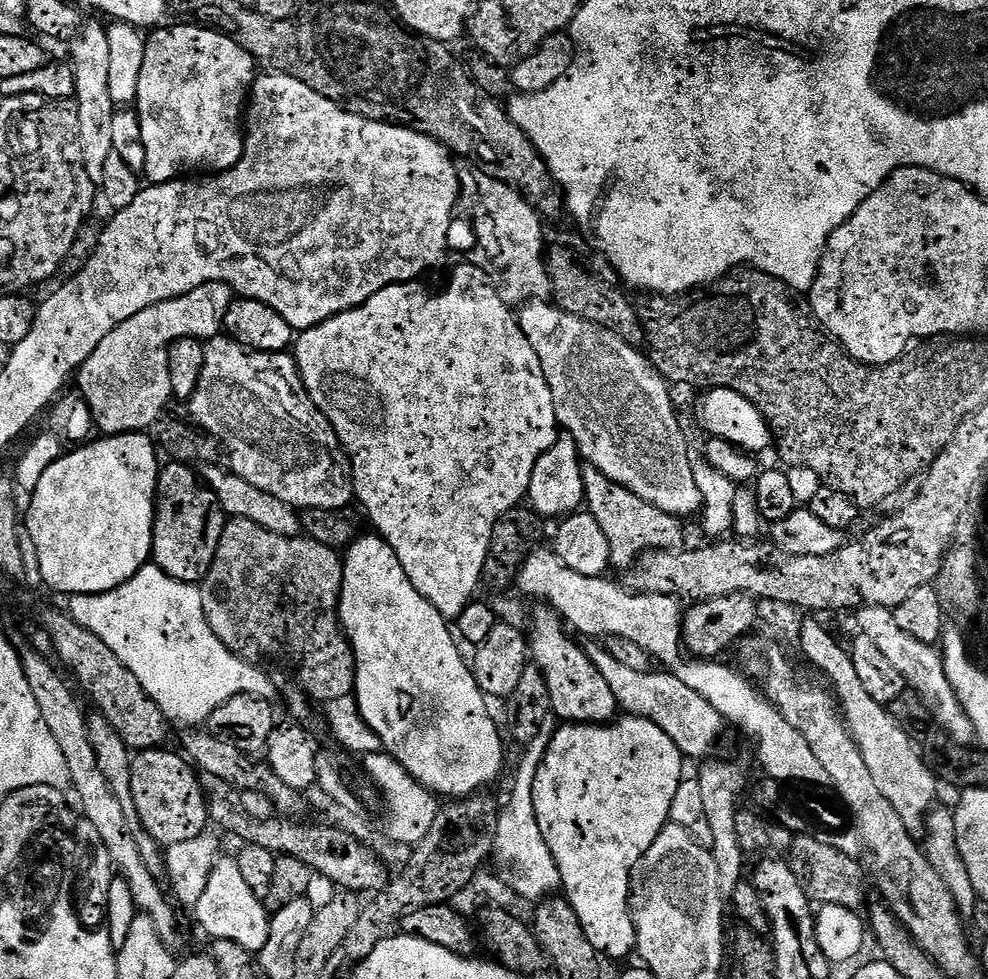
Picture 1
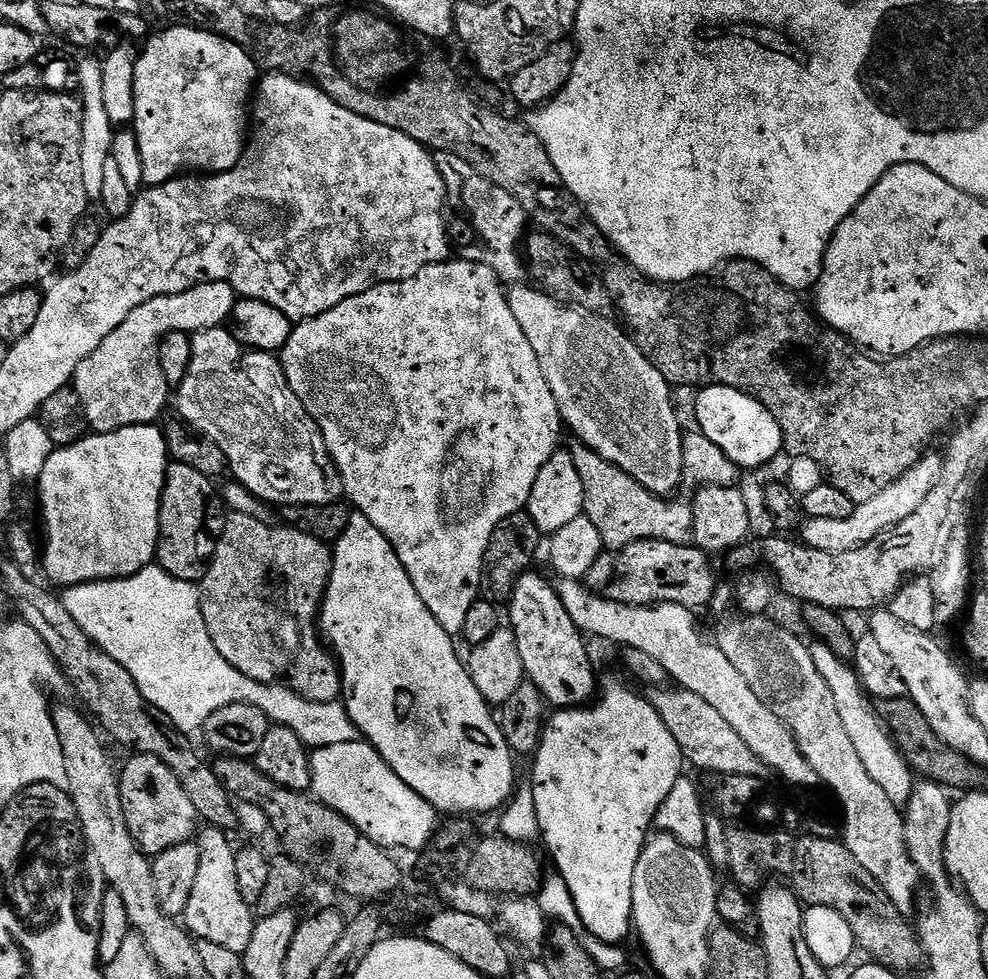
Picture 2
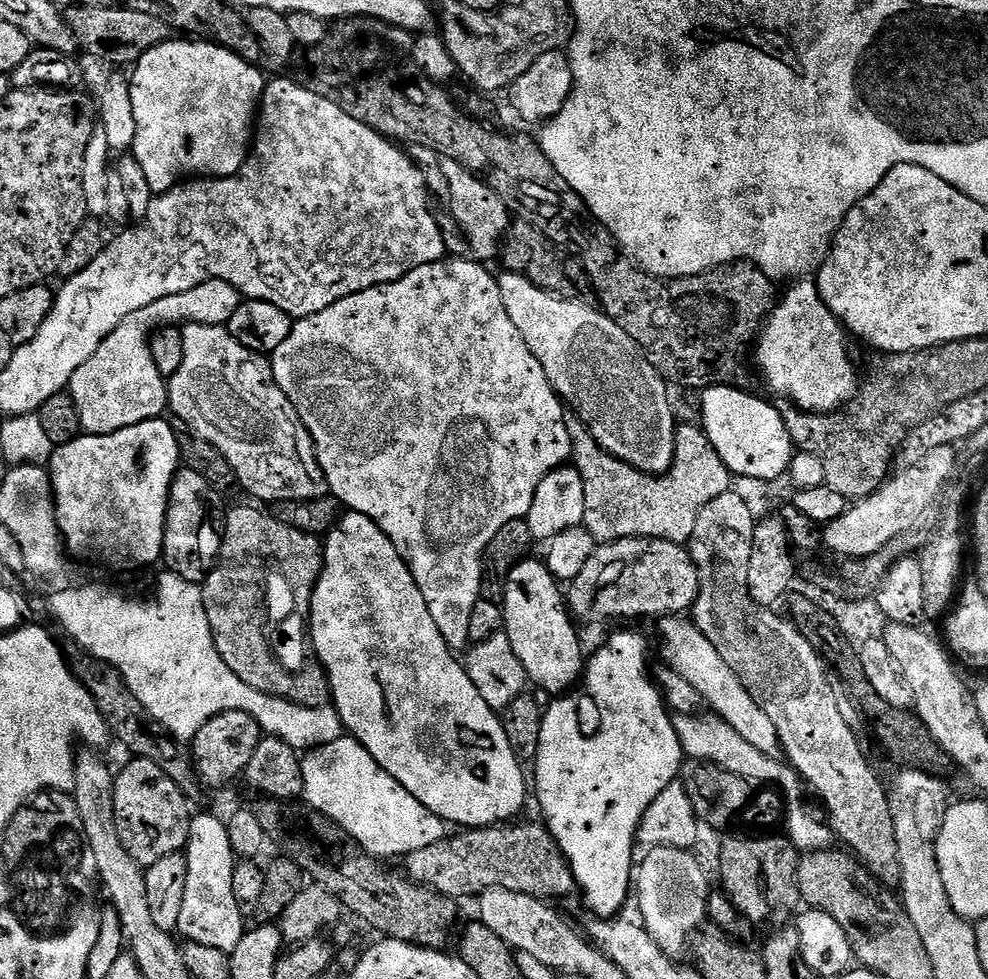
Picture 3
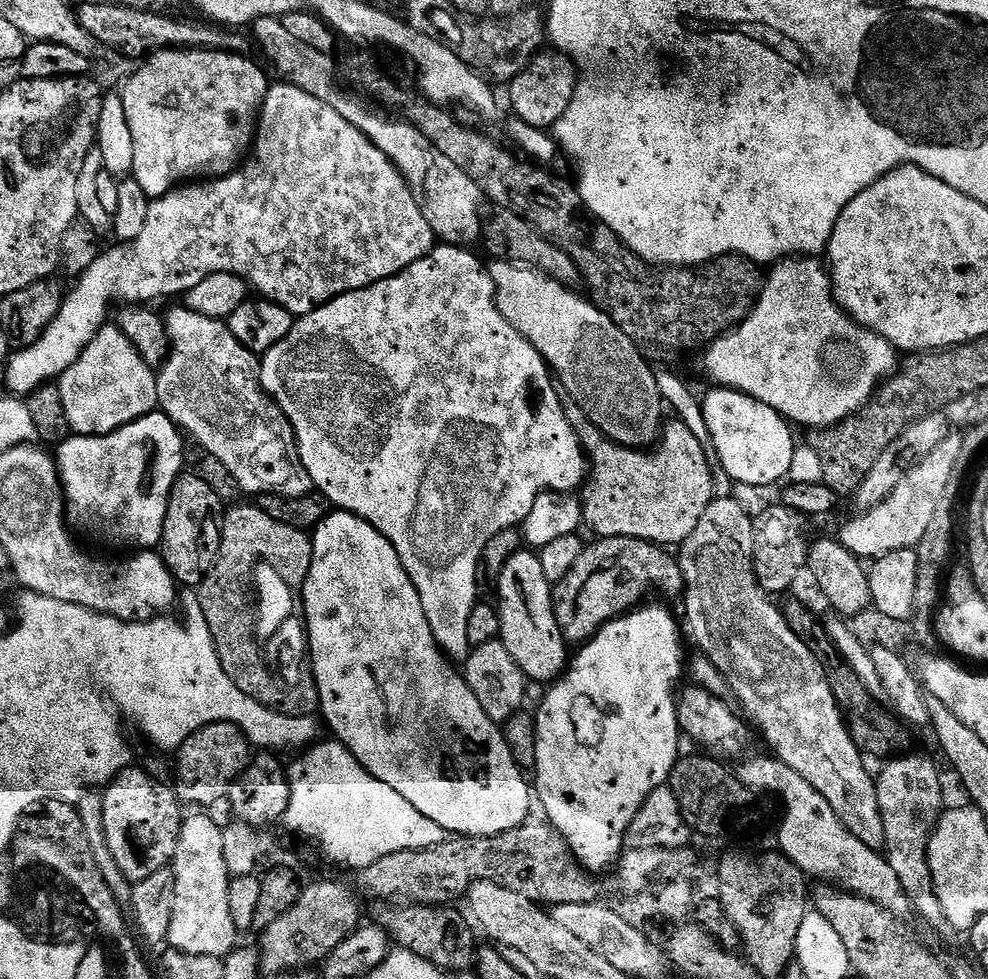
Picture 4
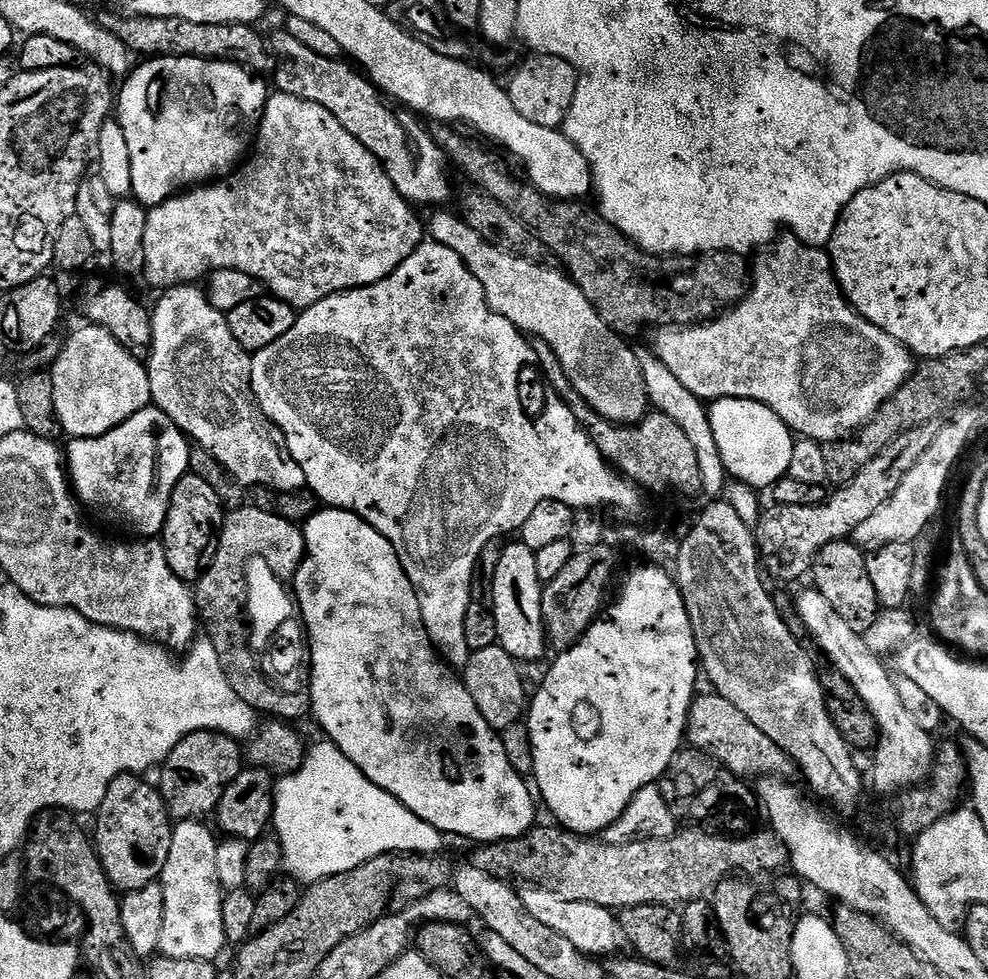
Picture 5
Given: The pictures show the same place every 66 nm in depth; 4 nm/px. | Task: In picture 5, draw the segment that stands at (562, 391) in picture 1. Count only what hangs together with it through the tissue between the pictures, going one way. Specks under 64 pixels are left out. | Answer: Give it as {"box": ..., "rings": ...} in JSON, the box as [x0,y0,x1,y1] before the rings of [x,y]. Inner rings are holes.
{"box":[430,210,650,426],"rings":[[[436,210],[430,224],[430,236],[433,241],[458,254],[462,262],[482,282],[488,304],[499,316],[510,321],[515,328],[525,334],[531,334],[536,340],[544,340],[560,360],[566,378],[572,384],[572,389],[589,405],[600,417],[606,418],[612,424],[627,426],[637,424],[650,411],[648,395],[646,394],[645,379],[642,378],[641,364],[636,350],[632,350],[619,333],[612,330],[608,323],[596,312],[596,307],[589,302],[586,294],[563,271],[555,272],[547,268],[547,263],[525,260],[511,250],[505,250],[501,245],[486,242],[478,230],[472,228],[467,219],[459,220],[448,210]]]}

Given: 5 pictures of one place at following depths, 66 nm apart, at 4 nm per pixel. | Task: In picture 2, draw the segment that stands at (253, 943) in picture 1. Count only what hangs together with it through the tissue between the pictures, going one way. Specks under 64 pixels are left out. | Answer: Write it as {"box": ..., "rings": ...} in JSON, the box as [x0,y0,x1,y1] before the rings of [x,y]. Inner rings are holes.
{"box":[182,826,254,954],"rings":[[[211,826],[205,827],[199,833],[198,878],[194,878],[190,902],[186,902],[182,924],[197,941],[217,943],[231,952],[242,954],[252,941],[254,912],[238,890],[238,878],[234,878],[236,852],[228,845],[228,840],[224,836],[227,835],[221,829]]]}

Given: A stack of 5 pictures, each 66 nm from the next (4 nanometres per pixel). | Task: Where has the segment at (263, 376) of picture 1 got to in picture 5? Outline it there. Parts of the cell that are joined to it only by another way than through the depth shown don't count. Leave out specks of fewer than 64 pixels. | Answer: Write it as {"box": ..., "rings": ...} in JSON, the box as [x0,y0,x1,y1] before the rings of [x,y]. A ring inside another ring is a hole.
{"box":[146,283,306,492],"rings":[[[195,283],[177,284],[175,288],[167,289],[167,291],[165,291],[163,293],[163,295],[161,295],[164,297],[162,297],[161,300],[157,302],[156,308],[154,306],[151,309],[152,326],[153,326],[153,340],[152,340],[152,349],[151,349],[151,352],[147,358],[147,361],[146,361],[146,367],[148,369],[148,377],[150,378],[150,394],[152,395],[152,404],[155,405],[155,407],[161,408],[161,410],[163,410],[163,412],[165,412],[167,414],[167,416],[169,416],[170,419],[172,419],[174,421],[177,424],[177,426],[180,428],[181,432],[183,432],[184,435],[188,437],[189,441],[195,442],[197,445],[199,445],[199,447],[205,448],[207,450],[207,452],[209,452],[211,454],[211,456],[213,456],[214,458],[218,458],[218,462],[222,462],[222,466],[226,469],[226,471],[229,472],[230,475],[239,482],[239,484],[243,484],[245,489],[251,490],[251,489],[257,487],[257,488],[271,488],[273,492],[289,492],[290,490],[298,490],[299,488],[305,487],[306,474],[302,474],[302,466],[298,466],[294,462],[289,462],[286,459],[286,456],[285,456],[286,461],[284,461],[283,444],[284,444],[285,433],[280,429],[279,426],[272,423],[271,420],[265,418],[262,415],[259,407],[256,407],[253,404],[254,397],[250,391],[250,369],[252,367],[252,356],[249,355],[249,353],[245,352],[244,347],[242,347],[242,345],[238,344],[236,342],[235,338],[232,337],[232,331],[230,329],[228,329],[228,317],[227,317],[227,315],[225,315],[225,313],[218,311],[218,309],[216,307],[214,307],[214,305],[212,304],[212,301],[209,300],[209,298],[208,298],[207,291],[205,291],[205,289],[203,287],[200,287],[200,288],[196,288],[196,287],[200,287],[200,286],[197,286]]]}

